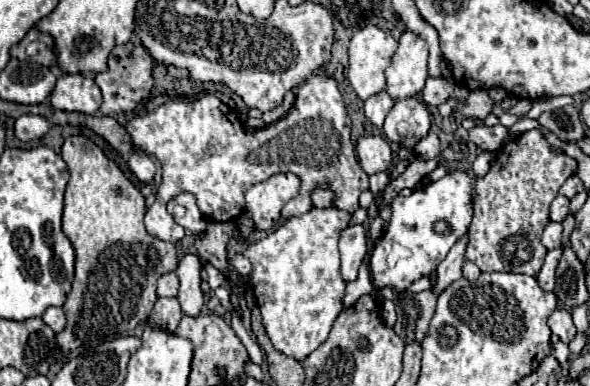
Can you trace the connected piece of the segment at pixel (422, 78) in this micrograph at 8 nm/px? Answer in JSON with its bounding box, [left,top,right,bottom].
[386,30,428,100]

